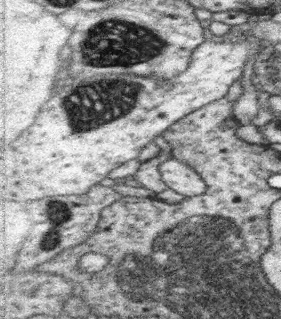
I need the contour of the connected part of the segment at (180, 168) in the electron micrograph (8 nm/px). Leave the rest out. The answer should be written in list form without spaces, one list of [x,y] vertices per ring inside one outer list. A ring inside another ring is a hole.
[[[173,157],[166,159],[159,170],[160,180],[170,189],[185,197],[204,194],[207,191],[204,178],[190,164],[182,160]]]

